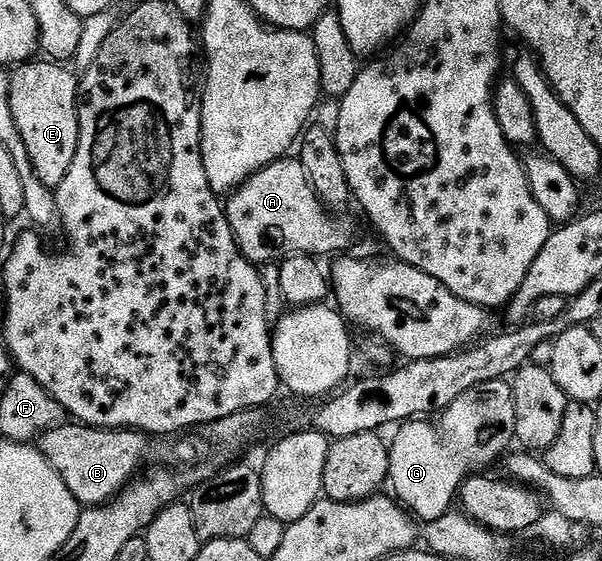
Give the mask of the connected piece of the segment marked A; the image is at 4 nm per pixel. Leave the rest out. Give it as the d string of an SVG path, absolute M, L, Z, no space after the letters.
M297 157L277 159L252 175L228 196L225 215L237 248L254 265L280 264L292 255L336 256L348 252L345 250L353 243L352 225L345 217L334 217L319 201Z

